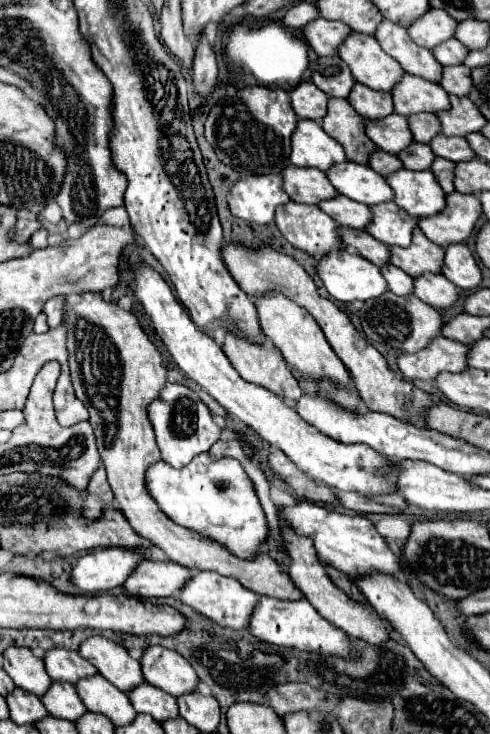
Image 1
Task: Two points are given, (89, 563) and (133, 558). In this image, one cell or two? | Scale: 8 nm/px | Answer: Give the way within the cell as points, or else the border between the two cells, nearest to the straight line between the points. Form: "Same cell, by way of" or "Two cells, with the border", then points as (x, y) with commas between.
Same cell, by way of (122, 567)

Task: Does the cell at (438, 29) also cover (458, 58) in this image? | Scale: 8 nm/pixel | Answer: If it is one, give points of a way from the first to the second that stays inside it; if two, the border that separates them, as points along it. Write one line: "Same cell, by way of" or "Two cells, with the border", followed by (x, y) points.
Two cells, with the border (432, 51), (432, 48), (434, 46), (437, 46), (438, 44), (441, 44), (442, 42), (445, 42), (446, 40), (449, 40), (450, 38), (454, 37)

